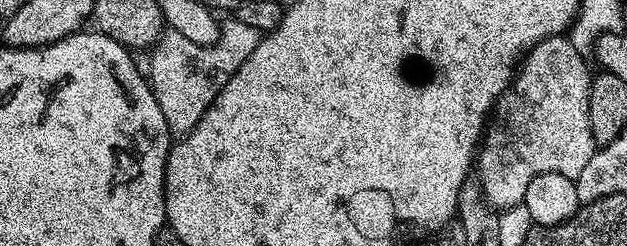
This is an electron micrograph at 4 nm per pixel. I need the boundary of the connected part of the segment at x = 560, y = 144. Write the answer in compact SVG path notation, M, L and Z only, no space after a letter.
M568 37L545 38L524 55L508 90L498 98L495 113L484 131L483 141L475 158L475 174L481 183L485 201L498 211L506 211L524 203L527 184L531 184L535 176L555 172L559 176L575 180L579 172L587 168L587 160L591 160L593 151L598 149L598 145L591 132L589 119L591 69L589 70L585 61L586 55L580 54L569 43Z

